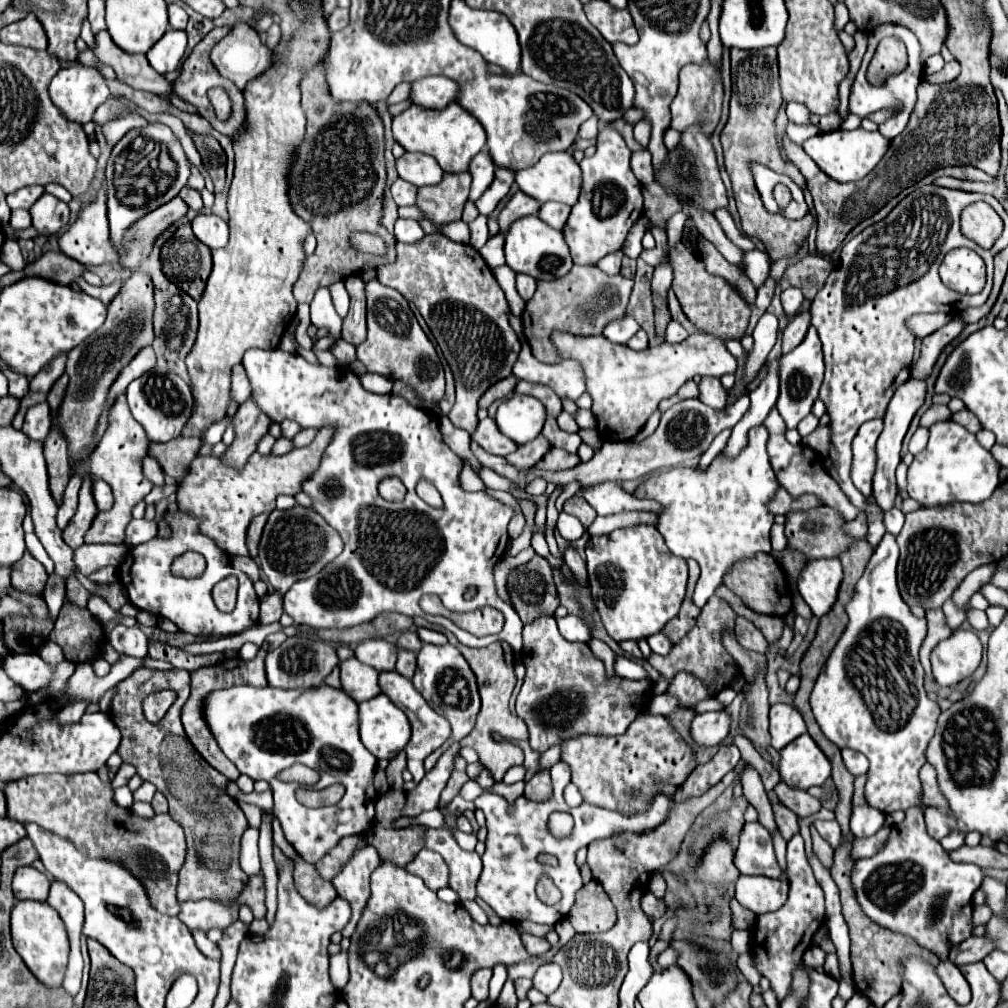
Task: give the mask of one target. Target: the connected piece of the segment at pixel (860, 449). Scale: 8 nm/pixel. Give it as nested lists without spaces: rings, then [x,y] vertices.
[[[883,419],[865,421],[853,441],[851,479],[855,487],[867,497],[871,495],[871,479],[875,473],[875,441],[883,431]]]

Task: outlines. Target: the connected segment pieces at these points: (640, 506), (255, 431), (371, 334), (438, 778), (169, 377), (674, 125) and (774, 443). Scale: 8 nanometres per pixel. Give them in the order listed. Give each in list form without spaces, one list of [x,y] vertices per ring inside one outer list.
[[[599,483],[585,493],[587,503],[597,511],[597,515],[615,515],[623,511],[649,511],[653,501],[639,501],[631,493],[623,491],[619,483]]]
[[[247,399],[243,405],[239,405],[235,417],[235,441],[227,447],[227,451],[219,457],[225,465],[233,469],[243,469],[247,459],[253,455],[257,441],[267,433],[271,421],[255,409],[255,401]]]
[[[377,279],[365,281],[367,293],[367,339],[357,347],[357,359],[371,373],[379,373],[389,379],[399,379],[411,385],[421,397],[423,407],[429,409],[433,401],[439,401],[445,391],[443,367],[439,363],[433,343],[427,339],[419,327],[407,299],[391,289],[381,285]]]
[[[453,743],[443,755],[441,759],[437,761],[435,769],[429,771],[423,781],[413,789],[413,791],[407,791],[407,803],[401,811],[403,817],[417,817],[419,813],[423,811],[429,811],[429,809],[437,809],[437,803],[439,803],[439,795],[441,791],[445,789],[445,783],[447,779],[451,777],[453,769],[455,769],[455,753],[459,753],[459,743]]]
[[[157,369],[147,371],[127,387],[127,401],[131,415],[145,429],[151,443],[165,443],[181,435],[181,429],[193,413],[191,387],[175,373],[159,373]]]
[[[705,61],[703,65],[687,65],[681,69],[679,93],[670,105],[671,115],[673,115],[673,121],[670,123],[671,129],[677,129],[681,133],[691,125],[699,125],[703,129],[703,133],[707,133],[707,135],[713,133],[713,129],[721,117],[721,99],[723,99],[719,67],[721,65],[713,67],[709,61]]]
[[[773,407],[771,413],[767,415],[767,419],[763,421],[763,425],[767,427],[769,431],[769,441],[767,441],[767,453],[769,453],[769,461],[771,461],[771,467],[777,475],[777,481],[779,485],[787,491],[787,493],[815,493],[821,503],[825,505],[831,505],[835,509],[841,509],[843,517],[847,521],[853,521],[861,509],[857,509],[847,497],[845,493],[839,489],[839,485],[833,481],[833,477],[823,469],[823,459],[811,451],[809,447],[803,447],[803,445],[791,445],[787,439],[785,439],[785,425],[781,427],[781,415],[779,411]]]

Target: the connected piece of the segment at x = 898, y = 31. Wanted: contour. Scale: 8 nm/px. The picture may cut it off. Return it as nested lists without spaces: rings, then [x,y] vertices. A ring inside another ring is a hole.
[[[883,23],[883,25],[877,25],[875,29],[869,31],[869,47],[867,47],[867,53],[863,57],[863,63],[861,63],[861,69],[853,81],[853,87],[851,87],[851,97],[849,97],[849,109],[851,113],[859,115],[861,119],[867,117],[869,113],[873,111],[879,111],[879,109],[893,109],[897,111],[897,135],[905,129],[907,121],[909,121],[909,115],[911,115],[911,109],[915,105],[915,89],[917,85],[921,83],[921,77],[923,77],[923,63],[921,63],[921,45],[915,37],[915,33],[911,33],[907,27],[901,27],[901,25],[893,25],[893,23]],[[883,37],[899,37],[905,45],[907,45],[907,53],[909,53],[909,67],[899,73],[899,75],[893,75],[889,77],[889,81],[883,85],[883,87],[873,87],[869,81],[865,81],[865,71],[867,71],[867,65],[873,57],[873,51],[877,47],[877,43],[883,39]]]

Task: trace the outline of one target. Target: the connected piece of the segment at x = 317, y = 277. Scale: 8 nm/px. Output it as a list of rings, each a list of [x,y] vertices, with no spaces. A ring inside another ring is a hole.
[[[317,65],[313,71],[307,71],[303,81],[301,81],[301,91],[303,91],[303,109],[307,115],[307,135],[303,145],[299,147],[297,159],[291,167],[291,205],[295,213],[311,223],[313,235],[317,237],[317,249],[313,255],[305,259],[303,273],[299,275],[299,281],[293,287],[293,295],[297,303],[311,303],[313,295],[319,287],[329,287],[335,281],[341,281],[349,275],[357,275],[363,271],[365,263],[371,267],[387,265],[395,261],[395,237],[387,233],[385,227],[379,229],[379,217],[381,217],[381,201],[383,201],[383,189],[385,189],[385,161],[383,161],[383,125],[381,119],[373,109],[365,109],[363,105],[355,103],[337,103],[331,101],[327,93],[327,83],[325,83],[325,73],[323,67]],[[353,231],[369,231],[375,235],[381,235],[387,243],[387,255],[385,257],[373,257],[373,255],[361,255],[355,253],[347,245],[347,237]]]

